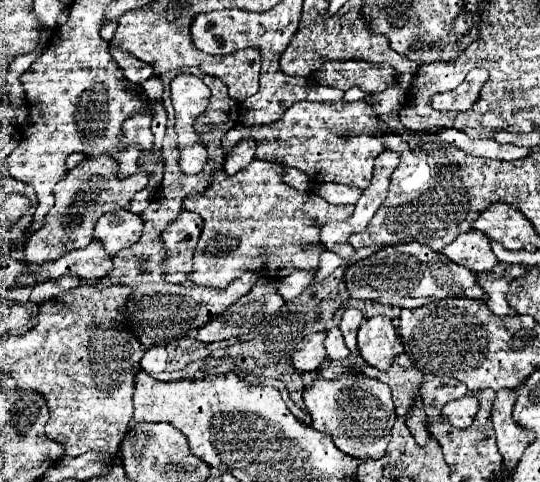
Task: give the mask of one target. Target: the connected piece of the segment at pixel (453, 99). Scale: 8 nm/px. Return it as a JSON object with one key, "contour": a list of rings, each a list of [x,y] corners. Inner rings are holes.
{"contour":[[[473,68],[465,80],[454,90],[431,96],[431,106],[435,110],[447,112],[469,110],[477,102],[481,88],[487,80],[489,80],[489,74],[483,68]]]}

